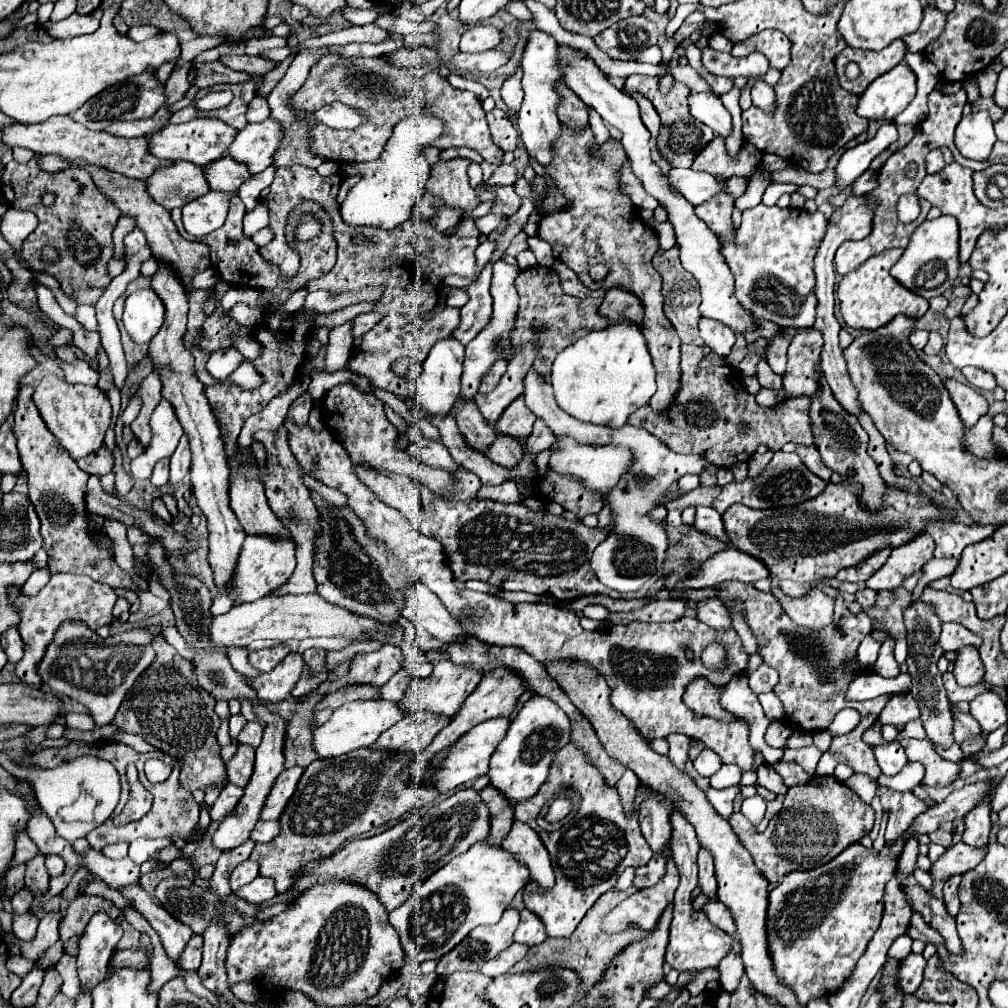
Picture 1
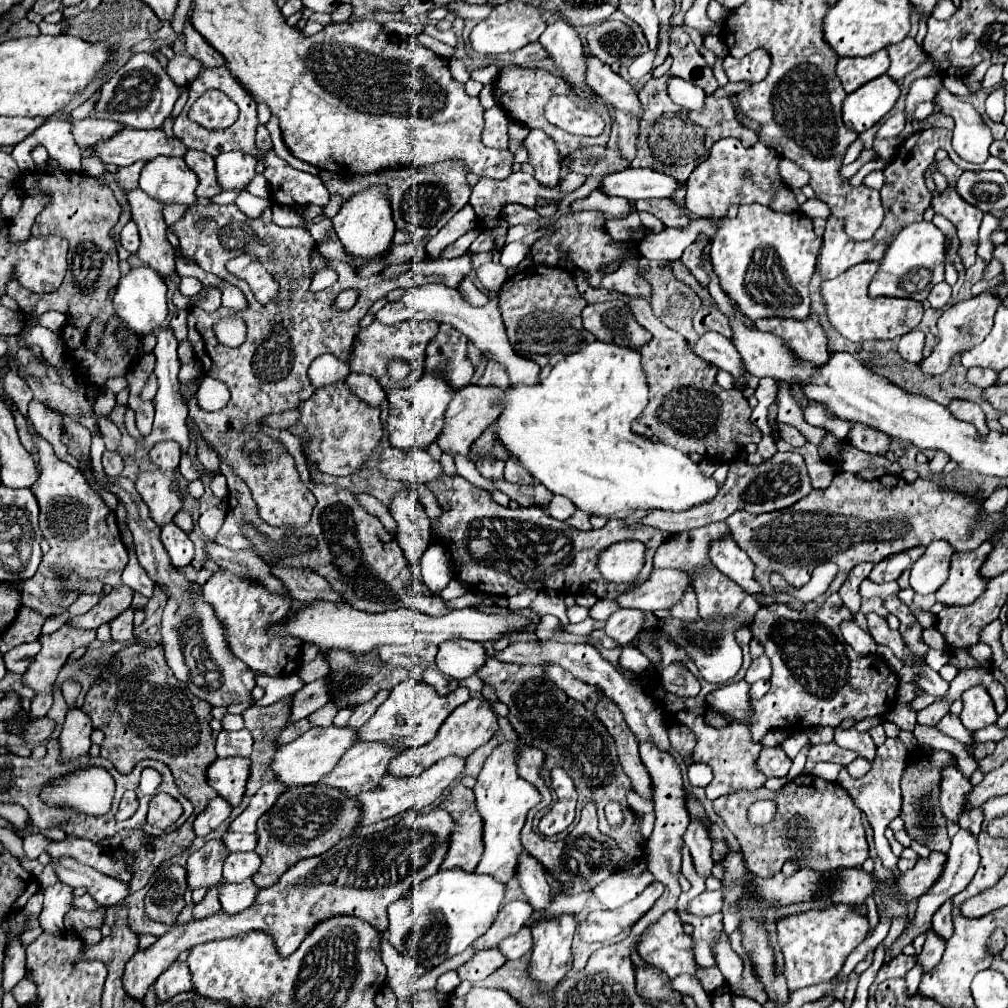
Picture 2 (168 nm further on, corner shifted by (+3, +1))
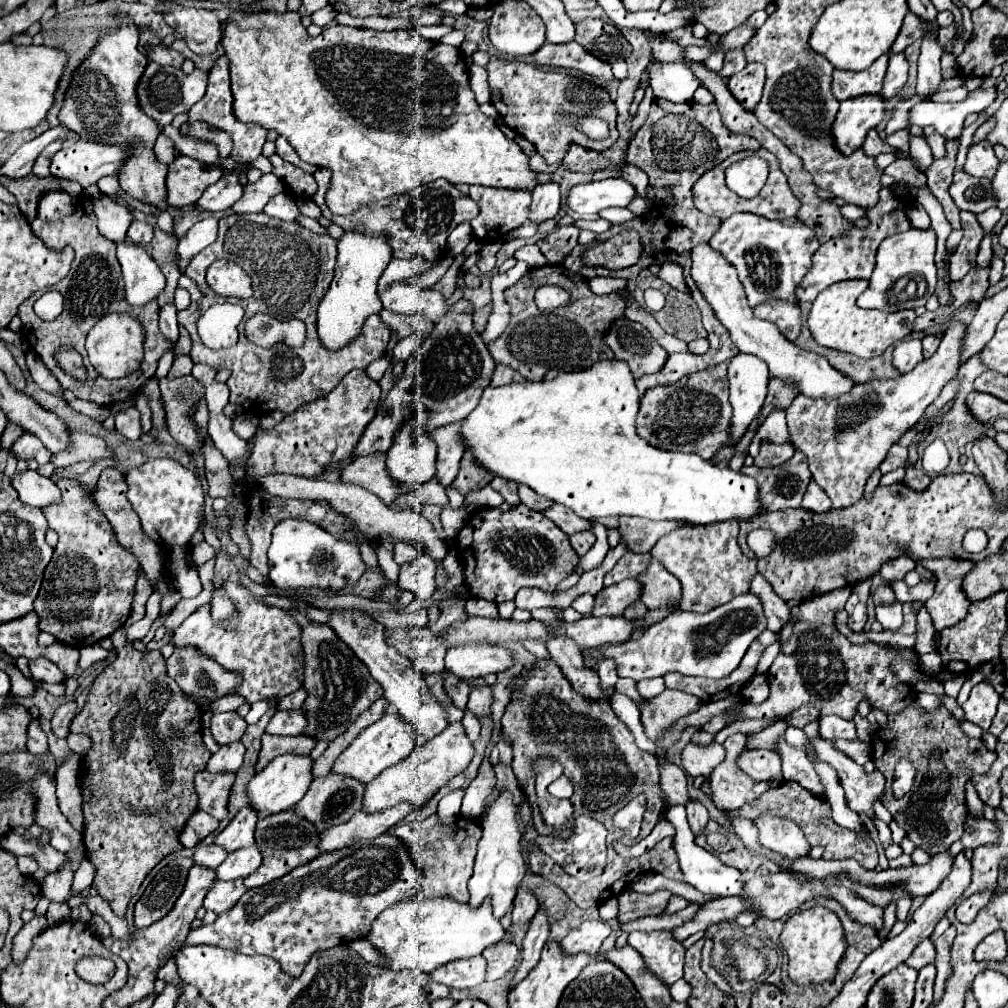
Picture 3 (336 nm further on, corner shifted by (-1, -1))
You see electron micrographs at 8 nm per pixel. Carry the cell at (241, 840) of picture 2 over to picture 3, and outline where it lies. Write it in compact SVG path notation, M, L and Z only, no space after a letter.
M208 844L208 846L200 846L194 854L194 864L202 864L206 868L216 868L228 854L224 852L224 848L218 848L218 844Z

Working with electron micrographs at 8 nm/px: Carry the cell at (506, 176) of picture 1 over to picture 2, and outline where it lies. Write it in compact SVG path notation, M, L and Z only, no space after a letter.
M514 172L506 180L480 178L478 184L472 188L470 206L476 212L478 224L484 224L486 218L498 218L506 204L522 204L526 208L536 208L540 198L560 200L564 196L558 188L544 190L544 186L540 186L536 178L526 172Z

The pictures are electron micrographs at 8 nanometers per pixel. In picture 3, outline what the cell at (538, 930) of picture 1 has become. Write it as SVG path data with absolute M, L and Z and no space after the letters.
M494 944L488 946L482 956L488 960L488 980L496 980L516 966L520 948L516 944Z

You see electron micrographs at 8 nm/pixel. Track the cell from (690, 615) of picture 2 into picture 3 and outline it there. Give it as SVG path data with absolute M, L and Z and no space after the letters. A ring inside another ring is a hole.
M656 560L650 562L648 570L642 576L638 576L638 580L644 582L642 602L650 610L666 610L666 612L678 610L678 602L682 600L680 582L668 570L664 570ZM670 600L674 602L672 606Z

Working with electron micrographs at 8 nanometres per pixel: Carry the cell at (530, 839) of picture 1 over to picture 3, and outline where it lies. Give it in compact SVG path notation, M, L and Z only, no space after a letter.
M538 908L536 916L532 918L526 938L522 942L522 962L516 970L516 976L512 980L510 986L518 984L522 978L526 978L526 974L532 970L532 964L536 964L540 960L540 952L546 944L550 936L550 924L548 924L548 916L546 916L546 908Z

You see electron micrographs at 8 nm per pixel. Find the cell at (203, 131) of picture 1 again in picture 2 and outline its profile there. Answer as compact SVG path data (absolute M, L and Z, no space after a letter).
M122 128L108 140L82 150L82 158L94 154L102 164L114 164L122 168L138 160L152 160L156 156L184 156L186 150L188 148L184 148L178 138L166 138L164 130Z

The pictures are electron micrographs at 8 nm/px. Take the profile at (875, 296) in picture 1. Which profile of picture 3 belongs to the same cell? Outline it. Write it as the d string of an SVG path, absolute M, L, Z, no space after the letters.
M846 280L846 282L836 282L818 294L818 298L812 304L812 312L808 316L808 326L820 346L856 354L860 358L872 358L880 356L888 346L910 338L916 312L914 310L880 312L864 308L860 310L856 300L866 288L868 280Z

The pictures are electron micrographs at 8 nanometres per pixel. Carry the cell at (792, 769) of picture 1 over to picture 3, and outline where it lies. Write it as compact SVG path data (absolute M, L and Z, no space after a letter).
M744 750L738 758L738 766L754 780L780 780L780 756L774 750Z

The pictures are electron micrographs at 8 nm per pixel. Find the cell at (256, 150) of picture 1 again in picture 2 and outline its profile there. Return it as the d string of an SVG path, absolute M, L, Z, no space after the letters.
M238 150L220 154L216 158L216 180L222 190L244 188L254 178L256 158L242 154Z

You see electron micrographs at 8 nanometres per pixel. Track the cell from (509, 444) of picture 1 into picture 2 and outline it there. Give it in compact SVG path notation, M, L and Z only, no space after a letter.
M508 458L508 462L506 462L504 478L508 482L512 482L512 484L526 484L526 486L534 484L534 478L518 462L512 462L512 458Z

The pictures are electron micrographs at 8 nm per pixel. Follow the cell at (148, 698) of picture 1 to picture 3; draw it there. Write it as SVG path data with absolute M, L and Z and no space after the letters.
M124 628L110 636L116 648L116 660L108 664L88 692L82 712L72 720L70 732L84 732L92 738L92 750L84 756L82 786L92 788L92 800L82 804L84 812L84 846L90 862L96 866L94 886L98 894L110 902L116 916L124 918L128 902L138 892L148 872L168 854L182 850L180 828L188 816L198 810L194 774L206 768L210 752L202 742L202 708L174 686L166 672L166 660L158 650L138 652L124 640Z

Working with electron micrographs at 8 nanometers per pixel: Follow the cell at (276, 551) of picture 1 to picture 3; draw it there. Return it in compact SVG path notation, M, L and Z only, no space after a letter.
M239 573L231 576L221 587L222 593L229 593L229 597L236 603L236 616L232 620L212 620L210 604L200 606L192 612L174 632L174 646L196 646L204 656L214 658L226 670L240 672L244 682L236 688L236 694L242 694L250 704L262 698L284 698L286 694L296 692L304 682L304 650L300 644L300 626L284 616L282 608L269 606L254 597L239 581Z

